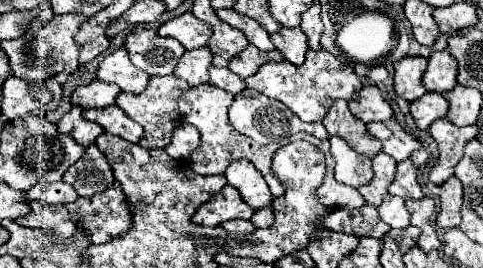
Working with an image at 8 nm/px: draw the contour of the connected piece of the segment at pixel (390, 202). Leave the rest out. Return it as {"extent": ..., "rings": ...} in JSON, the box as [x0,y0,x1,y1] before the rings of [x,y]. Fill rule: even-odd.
{"extent":[378,195,410,229],"rings":[[[392,195],[384,197],[382,205],[378,207],[378,213],[380,213],[380,219],[388,223],[392,229],[402,229],[410,225],[410,213],[406,211],[404,199],[400,197],[392,197]]]}

